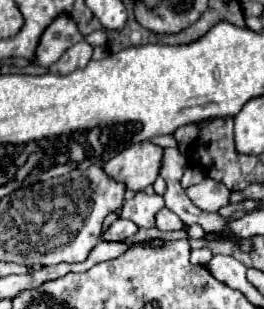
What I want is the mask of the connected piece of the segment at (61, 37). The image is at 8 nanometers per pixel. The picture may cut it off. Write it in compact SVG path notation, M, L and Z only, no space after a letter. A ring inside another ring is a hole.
M58 16L42 34L40 44L36 48L36 56L38 56L38 64L48 68L50 64L54 64L56 60L60 60L60 56L76 42L80 42L84 36L80 34L76 22L70 16Z

